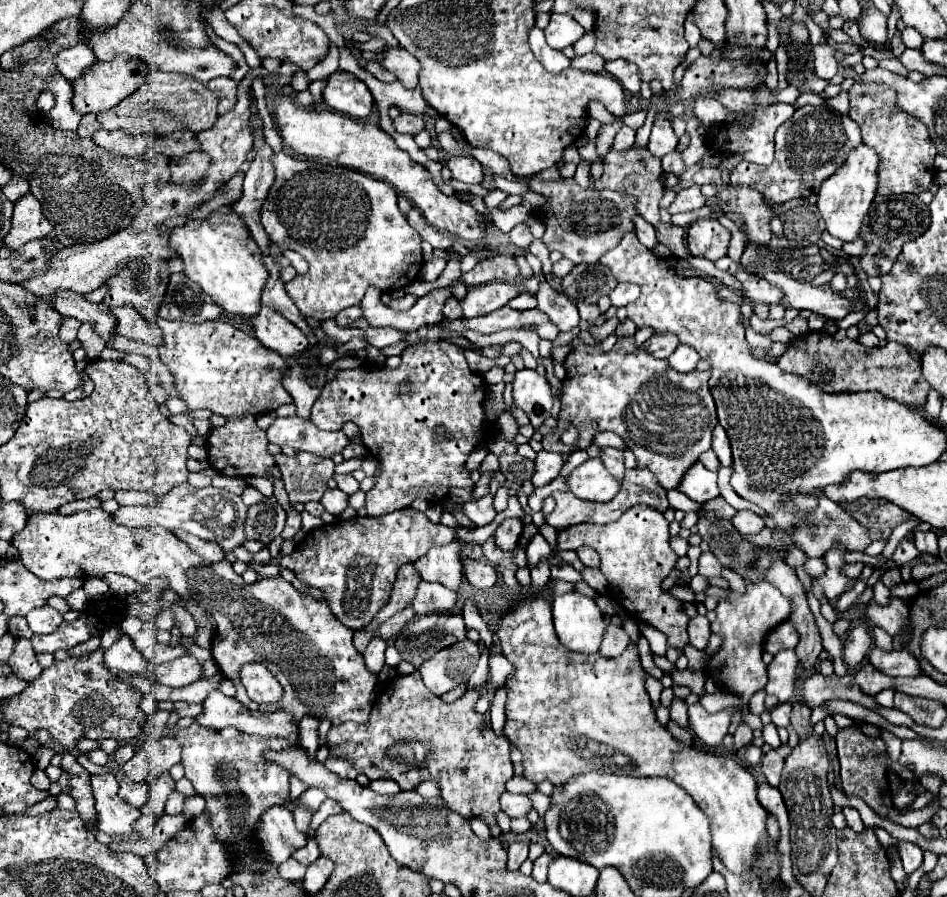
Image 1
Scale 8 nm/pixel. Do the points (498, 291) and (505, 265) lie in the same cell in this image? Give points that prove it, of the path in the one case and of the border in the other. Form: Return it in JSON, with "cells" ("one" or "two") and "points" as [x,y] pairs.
{"cells":"two","points":[[467,287],[479,286],[493,281],[511,282],[515,281],[516,278],[520,277]]}

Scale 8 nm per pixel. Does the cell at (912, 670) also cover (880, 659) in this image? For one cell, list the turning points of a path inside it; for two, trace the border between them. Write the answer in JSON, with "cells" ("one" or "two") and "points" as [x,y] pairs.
{"cells":"one","points":[[898,659]]}

